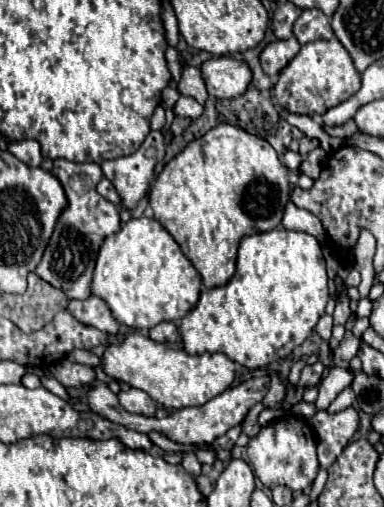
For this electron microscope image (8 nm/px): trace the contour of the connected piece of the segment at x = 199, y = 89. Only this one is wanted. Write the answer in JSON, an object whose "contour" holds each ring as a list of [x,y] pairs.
{"contour":[[[185,66],[183,72],[181,72],[181,82],[177,84],[177,90],[183,94],[183,96],[191,96],[195,98],[199,104],[205,104],[207,100],[207,88],[205,88],[205,80],[203,80],[203,74],[199,68],[193,68],[193,66]]]}

